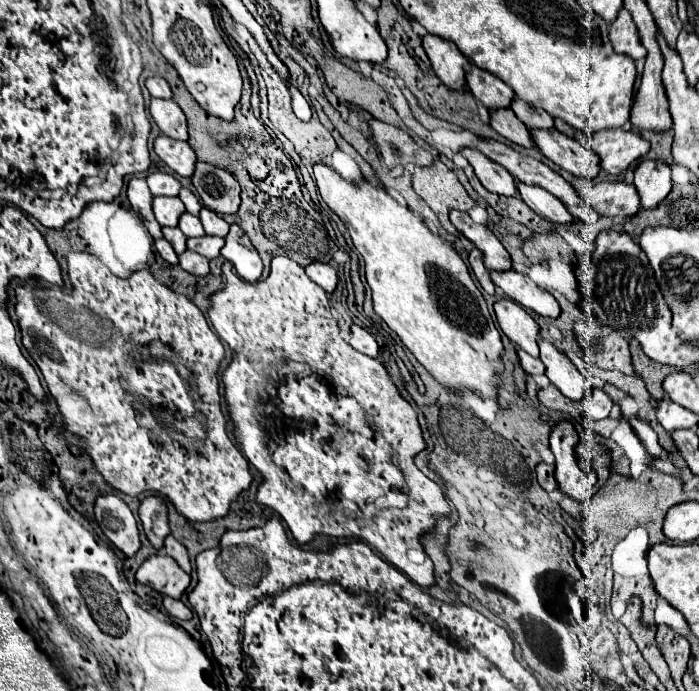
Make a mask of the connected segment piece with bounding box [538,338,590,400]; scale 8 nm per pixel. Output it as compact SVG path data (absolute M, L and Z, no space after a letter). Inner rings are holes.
M540 338L540 360L546 366L546 376L550 382L570 400L584 400L590 384L582 372L548 340Z

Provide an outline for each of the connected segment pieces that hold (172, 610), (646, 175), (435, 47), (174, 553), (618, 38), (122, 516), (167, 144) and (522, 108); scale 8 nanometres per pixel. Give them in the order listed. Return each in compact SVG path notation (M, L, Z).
M164 596L164 608L170 616L178 618L178 620L190 620L192 618L192 610L186 608L180 600L174 600L174 598L168 598Z
M644 160L634 170L634 186L640 196L640 206L644 210L652 210L672 190L670 168L656 160Z
M426 34L424 50L442 84L446 84L450 90L466 90L466 70L462 64L466 64L468 60L458 52L458 46L454 42Z
M168 536L168 538L164 540L164 552L166 552L168 556L172 556L184 572L190 572L190 570L192 570L186 548L184 548L184 546L174 538L174 536Z
M624 8L620 10L618 18L612 22L610 40L612 40L612 46L614 46L614 50L616 50L618 54L628 54L628 56L632 56L634 60L646 56L646 48L644 48L642 42L640 42L638 28L636 28L630 12L624 10Z
M98 494L94 502L94 516L108 540L126 556L134 556L140 548L136 518L130 508L112 494Z
M158 136L154 140L154 152L158 158L168 164L176 174L180 176L192 176L194 164L196 164L196 154L188 146L188 142L172 140L168 136Z
M514 98L514 102L512 102L510 108L518 116L518 120L526 124L528 130L546 130L546 132L554 130L554 120L544 110L532 108L524 100L520 100L520 98Z

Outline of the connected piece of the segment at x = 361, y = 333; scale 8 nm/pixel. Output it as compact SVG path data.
M352 326L352 338L350 338L350 346L370 358L378 356L378 344L372 338L372 334L368 334L364 328L360 326Z

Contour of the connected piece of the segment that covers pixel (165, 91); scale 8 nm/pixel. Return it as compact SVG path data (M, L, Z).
M148 78L144 84L146 84L152 98L172 98L170 86L164 78Z

